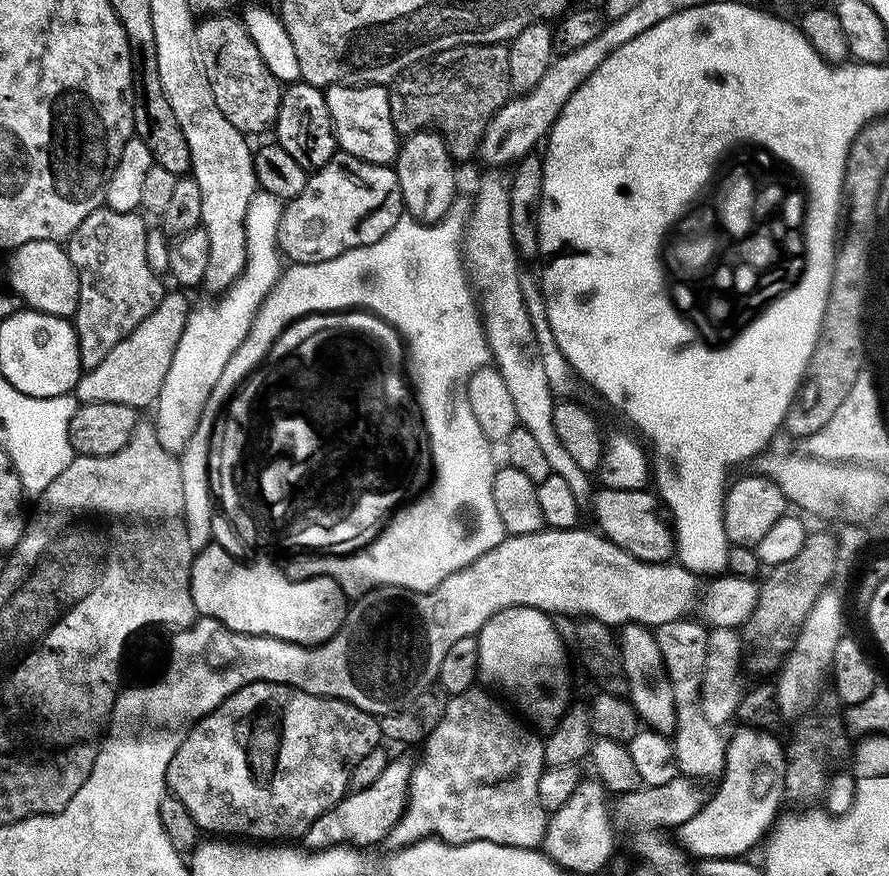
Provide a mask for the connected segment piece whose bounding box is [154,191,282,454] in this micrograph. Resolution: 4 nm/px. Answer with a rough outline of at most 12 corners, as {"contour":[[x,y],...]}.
{"contour":[[282,202],[246,210],[244,273],[193,307],[154,405],[183,453],[226,362],[280,279]]}

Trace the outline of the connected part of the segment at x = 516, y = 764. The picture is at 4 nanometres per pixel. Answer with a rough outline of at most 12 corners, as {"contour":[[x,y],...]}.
{"contour":[[480,686],[445,703],[391,849],[543,843],[544,740]]}

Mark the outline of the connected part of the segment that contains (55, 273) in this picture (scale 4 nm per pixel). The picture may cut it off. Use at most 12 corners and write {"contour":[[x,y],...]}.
{"contour":[[67,247],[12,253],[11,291],[33,312],[75,317],[78,270]]}

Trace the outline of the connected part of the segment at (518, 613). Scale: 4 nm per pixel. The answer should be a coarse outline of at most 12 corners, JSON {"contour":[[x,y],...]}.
{"contour":[[507,608],[476,641],[480,676],[537,729],[569,707],[553,617]]}

